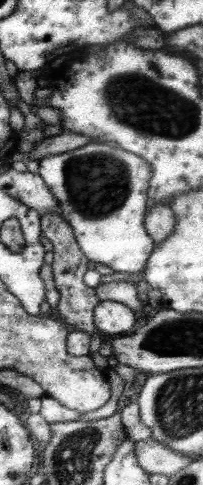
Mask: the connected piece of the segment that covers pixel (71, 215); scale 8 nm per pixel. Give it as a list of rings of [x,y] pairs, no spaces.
[[[88,144],[83,148],[63,154],[52,154],[39,162],[39,175],[44,177],[48,188],[52,190],[63,216],[75,228],[80,246],[87,258],[93,263],[106,265],[115,272],[138,274],[145,270],[151,254],[157,245],[146,228],[146,217],[152,203],[149,194],[154,172],[144,158],[136,156],[117,144]]]

